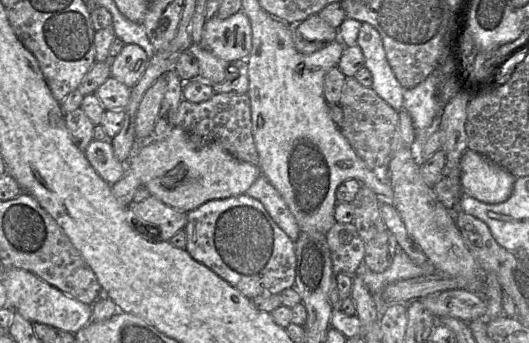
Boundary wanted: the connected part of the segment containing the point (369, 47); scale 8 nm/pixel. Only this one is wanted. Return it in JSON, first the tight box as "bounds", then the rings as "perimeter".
{"bounds":[356,22,404,111],"perimeter":[[[361,22],[356,44],[362,49],[365,68],[372,74],[371,88],[396,111],[404,109],[403,87],[388,63],[379,32]]]}

